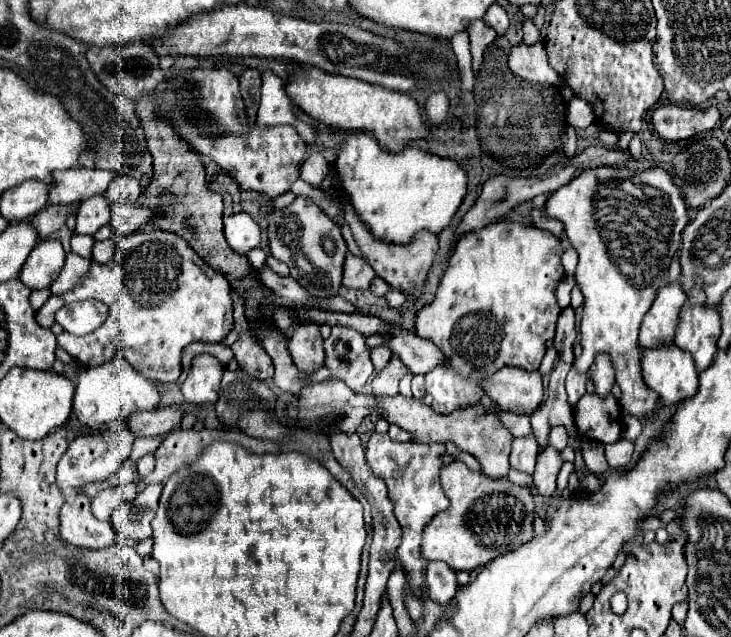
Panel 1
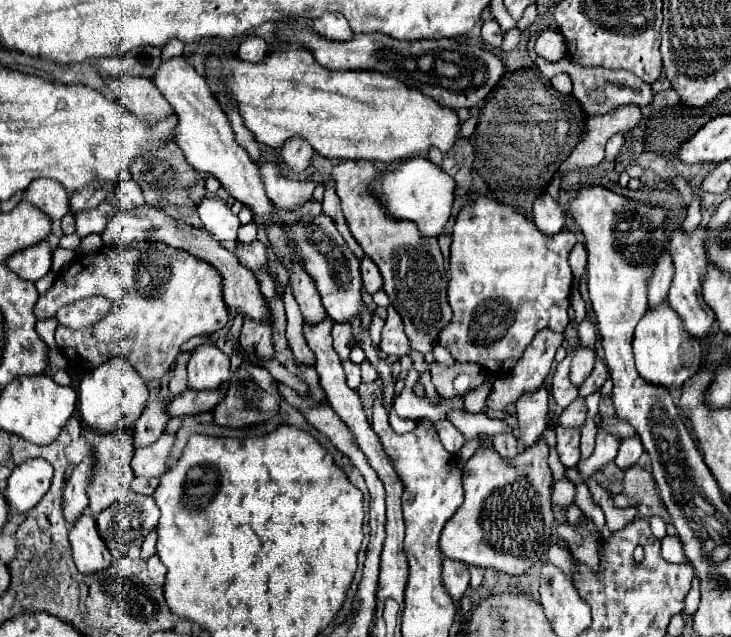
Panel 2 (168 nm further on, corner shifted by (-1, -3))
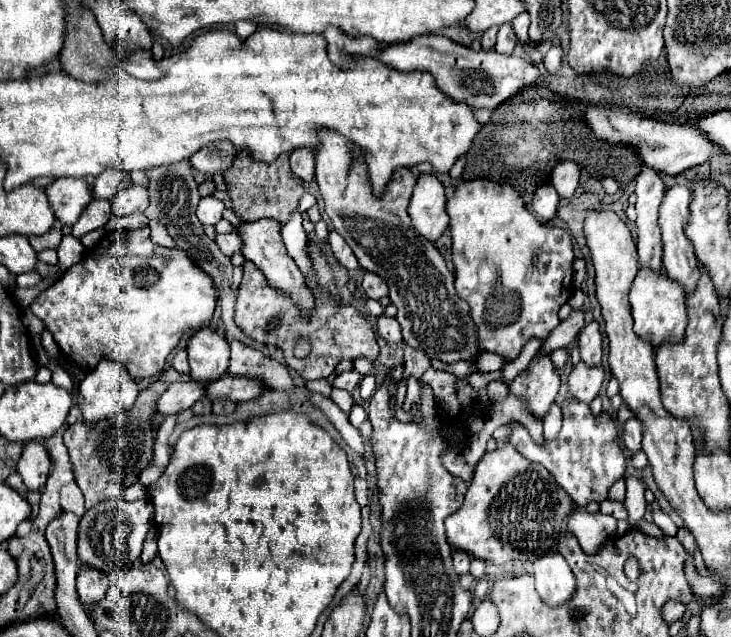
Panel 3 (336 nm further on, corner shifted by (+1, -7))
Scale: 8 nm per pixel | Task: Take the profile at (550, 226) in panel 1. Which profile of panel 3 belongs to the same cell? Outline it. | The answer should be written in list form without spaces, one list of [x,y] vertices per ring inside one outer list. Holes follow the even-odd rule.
[[[551,183],[541,185],[535,191],[535,195],[533,195],[533,209],[545,221],[549,221],[549,219],[555,217],[557,203],[559,203],[559,195],[557,195],[557,191],[555,191],[555,187]]]

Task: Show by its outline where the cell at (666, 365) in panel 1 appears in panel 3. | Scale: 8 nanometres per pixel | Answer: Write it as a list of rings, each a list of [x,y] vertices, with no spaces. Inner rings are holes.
[[[641,267],[633,281],[629,303],[633,309],[635,333],[639,337],[651,341],[655,347],[659,347],[663,341],[679,341],[683,337],[685,325],[687,325],[685,293],[683,293],[683,287],[677,281],[669,279],[669,275],[663,269],[651,271],[649,267]]]

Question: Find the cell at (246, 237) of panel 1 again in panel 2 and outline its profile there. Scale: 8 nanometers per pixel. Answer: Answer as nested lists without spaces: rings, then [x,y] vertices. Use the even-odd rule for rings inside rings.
[[[205,197],[197,211],[199,211],[203,227],[211,231],[217,241],[227,241],[227,239],[235,241],[237,239],[241,221],[237,215],[231,213],[231,209],[221,199]]]

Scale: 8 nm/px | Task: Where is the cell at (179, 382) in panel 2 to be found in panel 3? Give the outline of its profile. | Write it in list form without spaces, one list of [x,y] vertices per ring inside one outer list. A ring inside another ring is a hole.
[[[167,369],[157,381],[147,389],[139,391],[137,401],[131,409],[115,413],[111,419],[101,419],[97,423],[77,421],[65,431],[65,445],[71,455],[75,481],[85,497],[85,507],[91,509],[95,503],[119,499],[125,491],[125,485],[133,485],[139,479],[139,473],[151,465],[153,443],[157,435],[157,401],[167,391],[167,387],[179,379],[189,379],[187,375]]]

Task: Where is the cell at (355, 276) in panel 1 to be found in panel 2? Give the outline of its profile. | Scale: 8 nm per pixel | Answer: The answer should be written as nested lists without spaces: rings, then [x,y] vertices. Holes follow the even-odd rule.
[[[365,257],[361,261],[361,279],[363,279],[363,289],[367,293],[375,293],[375,291],[379,291],[383,287],[381,273],[377,271],[377,265],[369,257]]]

